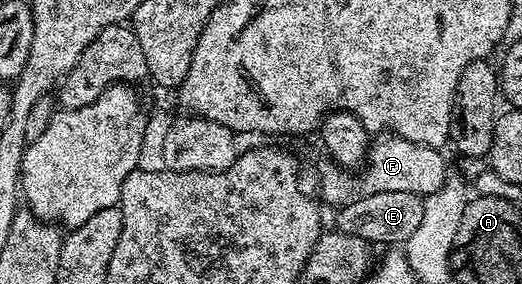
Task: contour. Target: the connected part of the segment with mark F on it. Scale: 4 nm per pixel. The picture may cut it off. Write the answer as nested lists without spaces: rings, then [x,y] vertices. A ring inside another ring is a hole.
[[[394,136],[376,137],[370,143],[365,165],[358,172],[345,170],[334,164],[320,168],[318,197],[324,203],[327,201],[332,208],[338,208],[353,204],[365,196],[373,196],[373,192],[413,192],[422,195],[435,193],[442,188],[449,173],[447,162],[441,155],[439,150],[417,144],[413,140]]]

